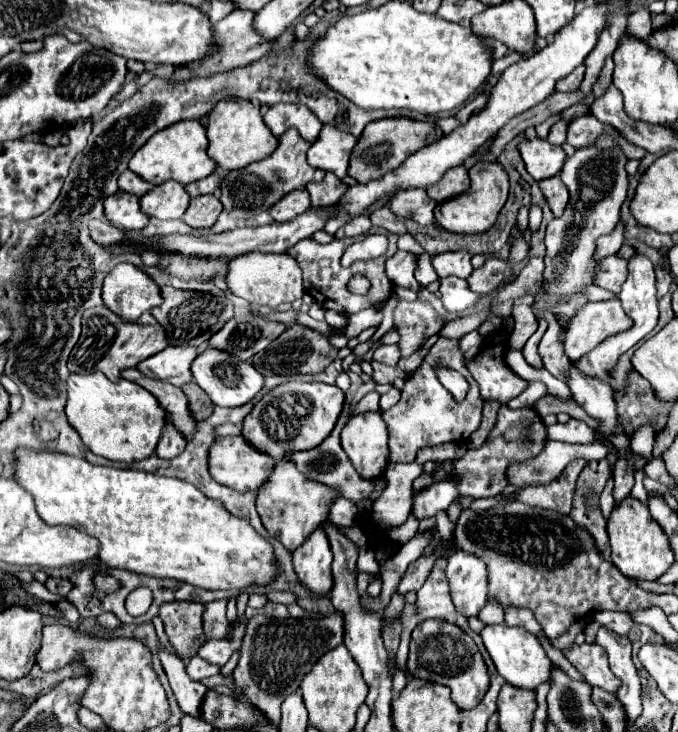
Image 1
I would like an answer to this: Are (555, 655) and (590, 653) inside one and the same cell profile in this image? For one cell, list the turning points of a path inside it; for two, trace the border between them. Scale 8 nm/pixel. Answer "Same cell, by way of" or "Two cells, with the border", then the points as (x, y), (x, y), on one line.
Two cells, with the border (563, 651), (565, 659), (568, 659), (569, 663), (573, 664), (573, 667), (577, 670), (577, 673), (579, 673), (581, 677), (584, 677), (585, 681)

